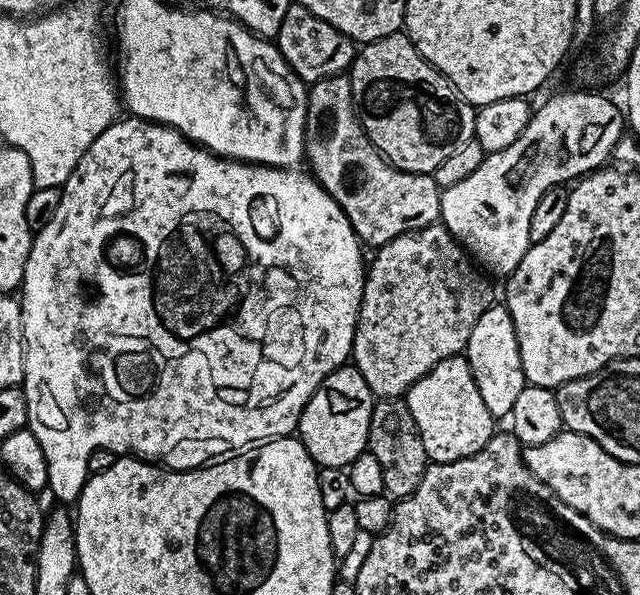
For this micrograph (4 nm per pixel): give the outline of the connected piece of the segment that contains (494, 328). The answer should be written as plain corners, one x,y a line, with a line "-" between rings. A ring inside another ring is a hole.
493,305
478,317
478,325
474,325
474,333
470,333
470,341
466,348
466,358
470,365
470,373
474,373
474,385
478,385
478,393
482,393
482,401
486,409
494,417
511,416
514,400
526,385
522,357
518,353
518,337
514,333
514,321
508,308

